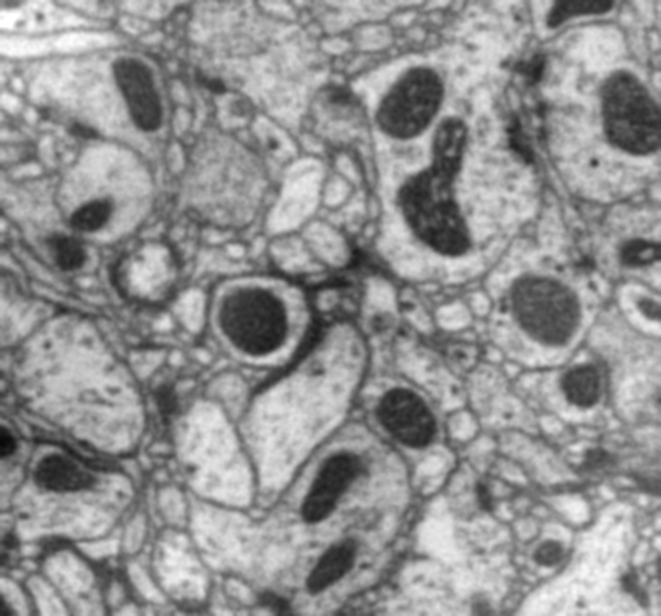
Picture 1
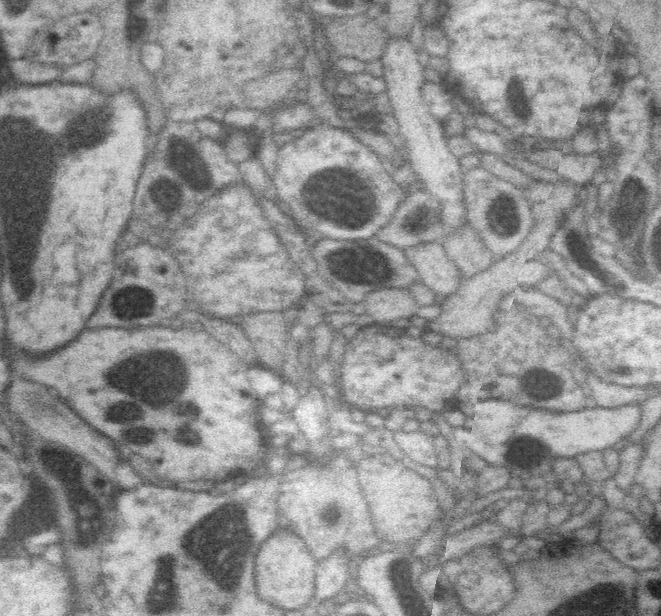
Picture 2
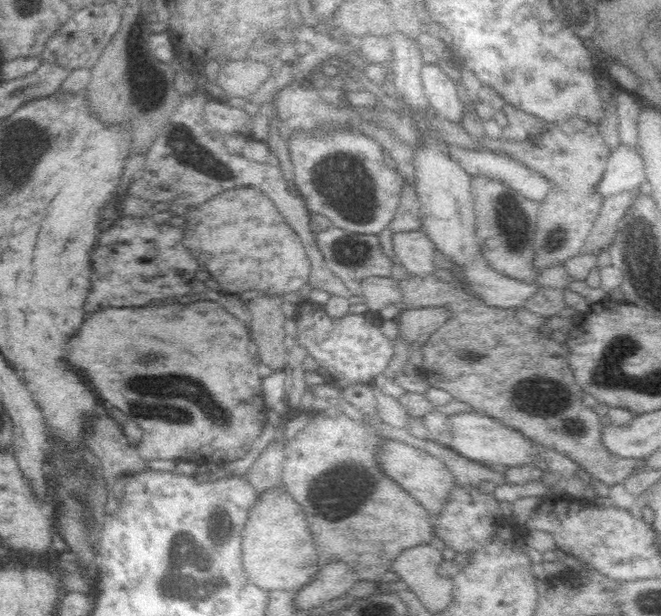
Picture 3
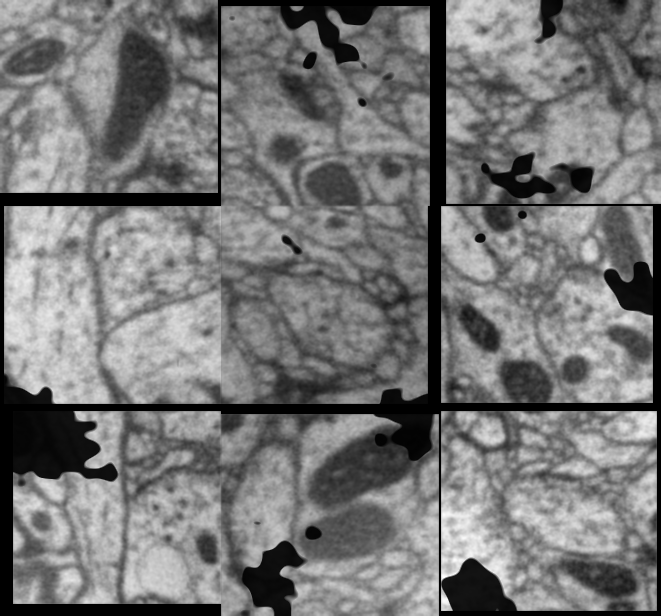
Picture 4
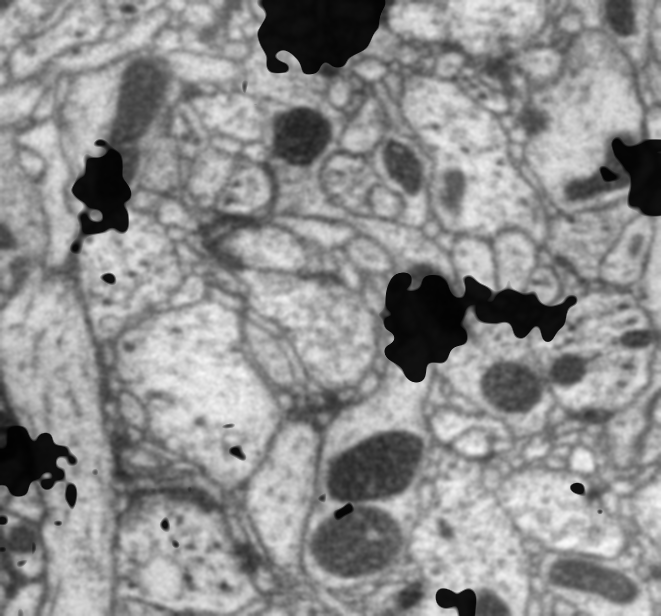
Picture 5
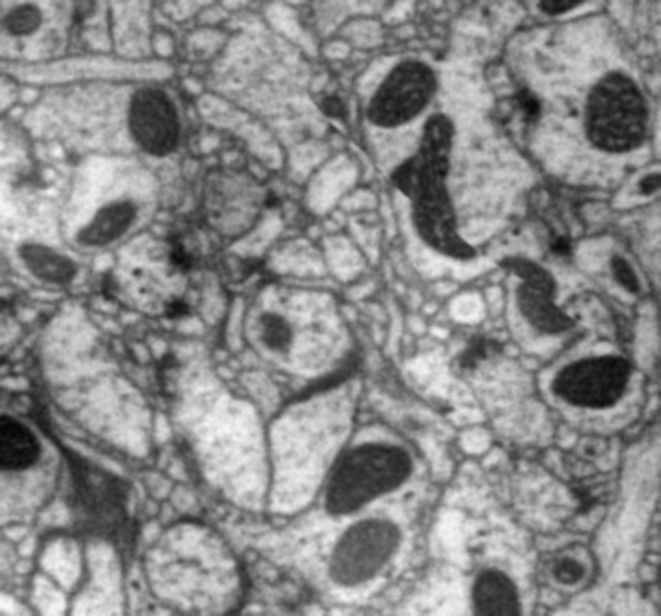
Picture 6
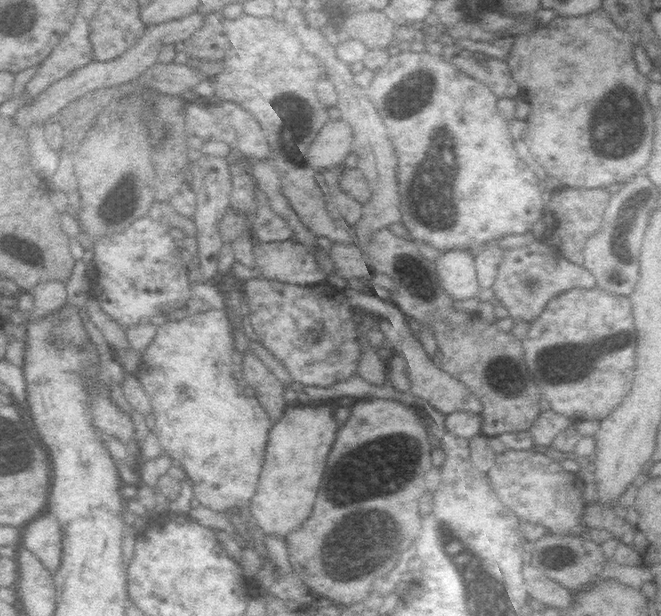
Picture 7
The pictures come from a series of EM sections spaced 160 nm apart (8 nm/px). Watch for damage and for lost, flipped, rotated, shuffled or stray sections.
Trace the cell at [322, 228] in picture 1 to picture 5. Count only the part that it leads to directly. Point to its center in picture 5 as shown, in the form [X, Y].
[367, 256]

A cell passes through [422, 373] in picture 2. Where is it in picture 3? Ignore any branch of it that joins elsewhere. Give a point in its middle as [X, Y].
[349, 350]

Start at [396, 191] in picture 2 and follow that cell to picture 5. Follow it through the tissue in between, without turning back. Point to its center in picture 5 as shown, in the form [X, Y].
[350, 177]

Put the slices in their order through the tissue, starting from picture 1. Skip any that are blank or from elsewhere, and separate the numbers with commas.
1, 6, 7, 5, 4, 3, 2

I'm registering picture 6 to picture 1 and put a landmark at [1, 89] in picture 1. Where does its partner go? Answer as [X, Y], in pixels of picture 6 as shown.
[8, 112]

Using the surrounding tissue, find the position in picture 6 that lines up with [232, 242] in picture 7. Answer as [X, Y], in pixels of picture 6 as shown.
[238, 242]

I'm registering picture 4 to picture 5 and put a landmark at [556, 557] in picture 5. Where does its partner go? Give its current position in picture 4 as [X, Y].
[545, 544]

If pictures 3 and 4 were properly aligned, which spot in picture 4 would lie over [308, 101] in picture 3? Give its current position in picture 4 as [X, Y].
[301, 121]

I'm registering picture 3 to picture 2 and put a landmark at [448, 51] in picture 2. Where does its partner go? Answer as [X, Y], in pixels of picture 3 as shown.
[451, 27]

